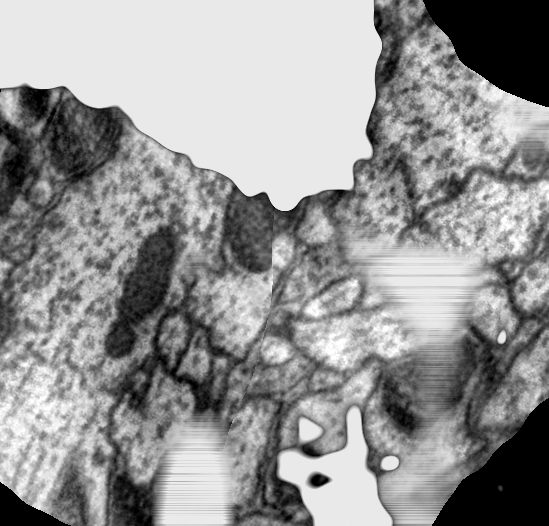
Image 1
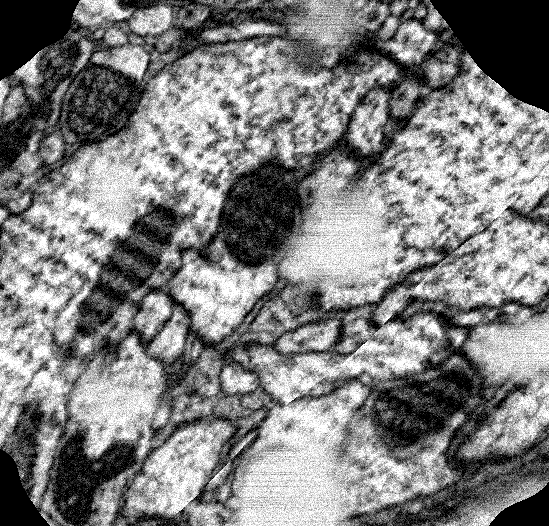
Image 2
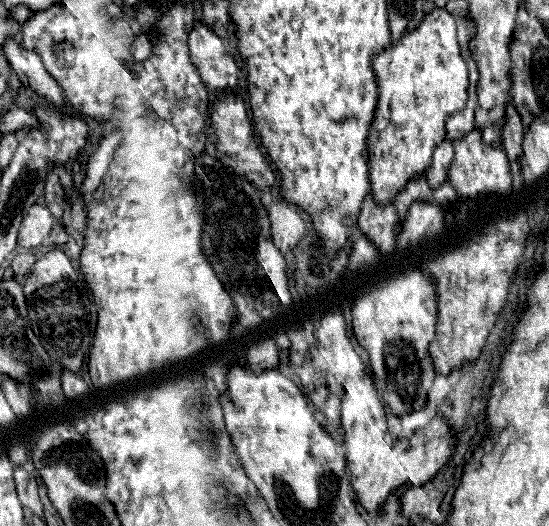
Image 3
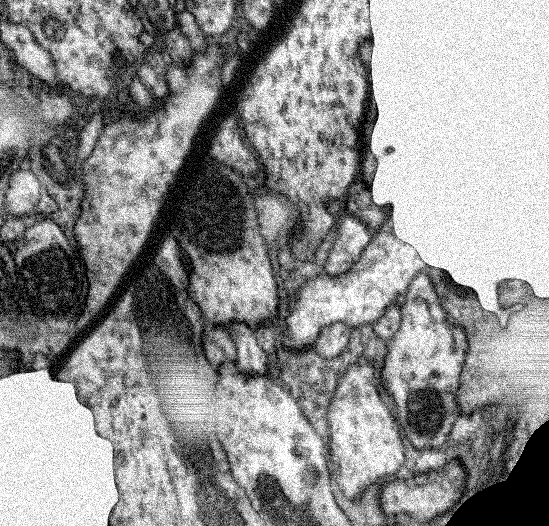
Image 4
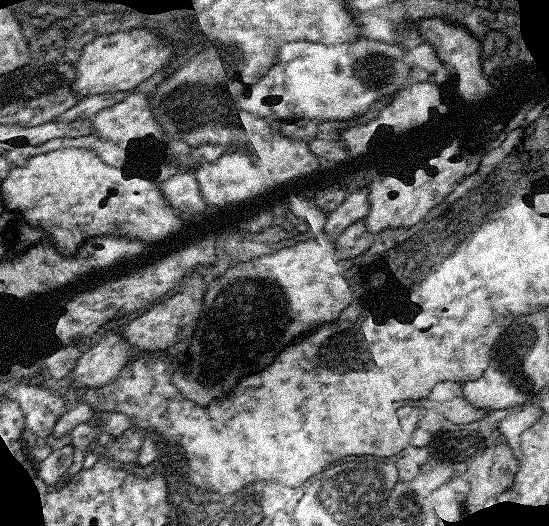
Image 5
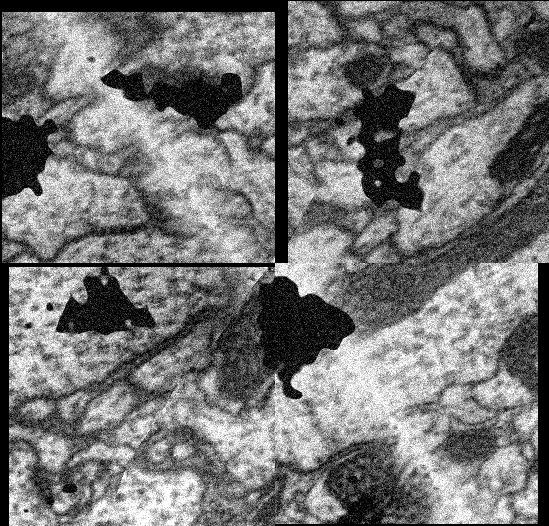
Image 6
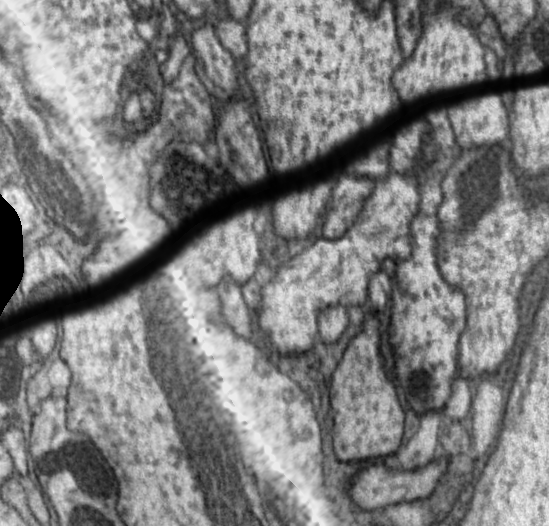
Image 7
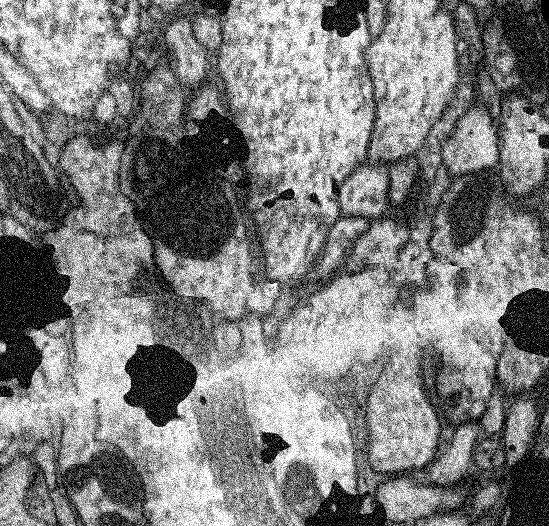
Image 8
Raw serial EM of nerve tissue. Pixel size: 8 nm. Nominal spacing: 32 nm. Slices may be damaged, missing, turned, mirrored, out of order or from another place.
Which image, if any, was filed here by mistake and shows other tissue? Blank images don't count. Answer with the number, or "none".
none

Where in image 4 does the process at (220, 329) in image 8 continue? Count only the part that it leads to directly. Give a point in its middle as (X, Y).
(219, 347)

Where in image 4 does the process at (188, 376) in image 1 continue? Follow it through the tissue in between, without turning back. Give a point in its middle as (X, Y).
(253, 360)

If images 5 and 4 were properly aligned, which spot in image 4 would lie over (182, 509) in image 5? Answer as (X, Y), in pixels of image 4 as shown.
(83, 114)

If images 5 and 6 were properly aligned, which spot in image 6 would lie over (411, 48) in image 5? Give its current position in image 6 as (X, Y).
(403, 47)

